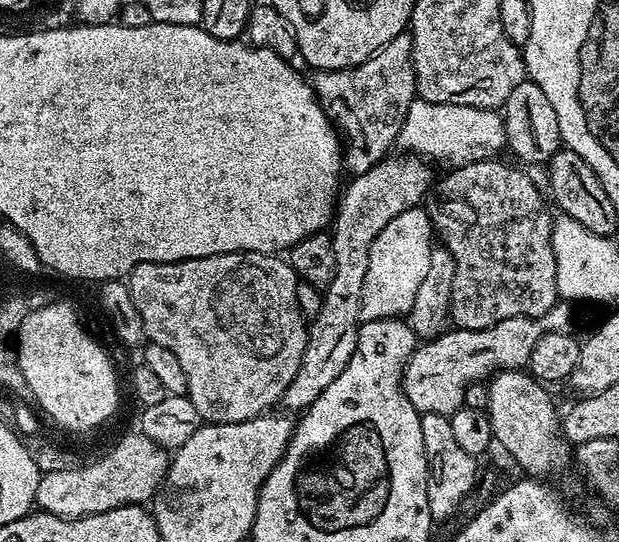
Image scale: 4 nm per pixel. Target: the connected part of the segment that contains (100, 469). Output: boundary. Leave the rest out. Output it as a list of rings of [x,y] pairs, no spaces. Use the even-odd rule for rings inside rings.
[[[141,434],[126,436],[111,452],[104,453],[91,464],[82,462],[70,470],[41,473],[36,486],[37,507],[53,516],[78,520],[125,504],[145,505],[153,501],[162,487],[162,480],[170,469],[170,457],[171,453],[152,442],[152,438]]]

